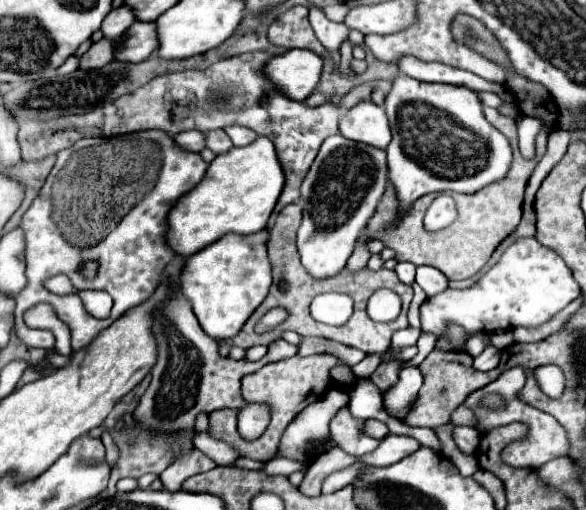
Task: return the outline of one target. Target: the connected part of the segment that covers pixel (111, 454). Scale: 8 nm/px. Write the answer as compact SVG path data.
M105 430L105 433L103 433L103 437L101 437L101 439L103 439L103 444L106 448L106 461L109 465L113 466L119 458L119 449L115 445L113 437L108 430Z

